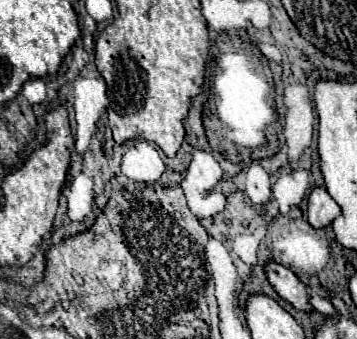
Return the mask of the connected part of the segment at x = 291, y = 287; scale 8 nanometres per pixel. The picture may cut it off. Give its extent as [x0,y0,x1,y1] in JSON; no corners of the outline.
[264,260,312,312]

